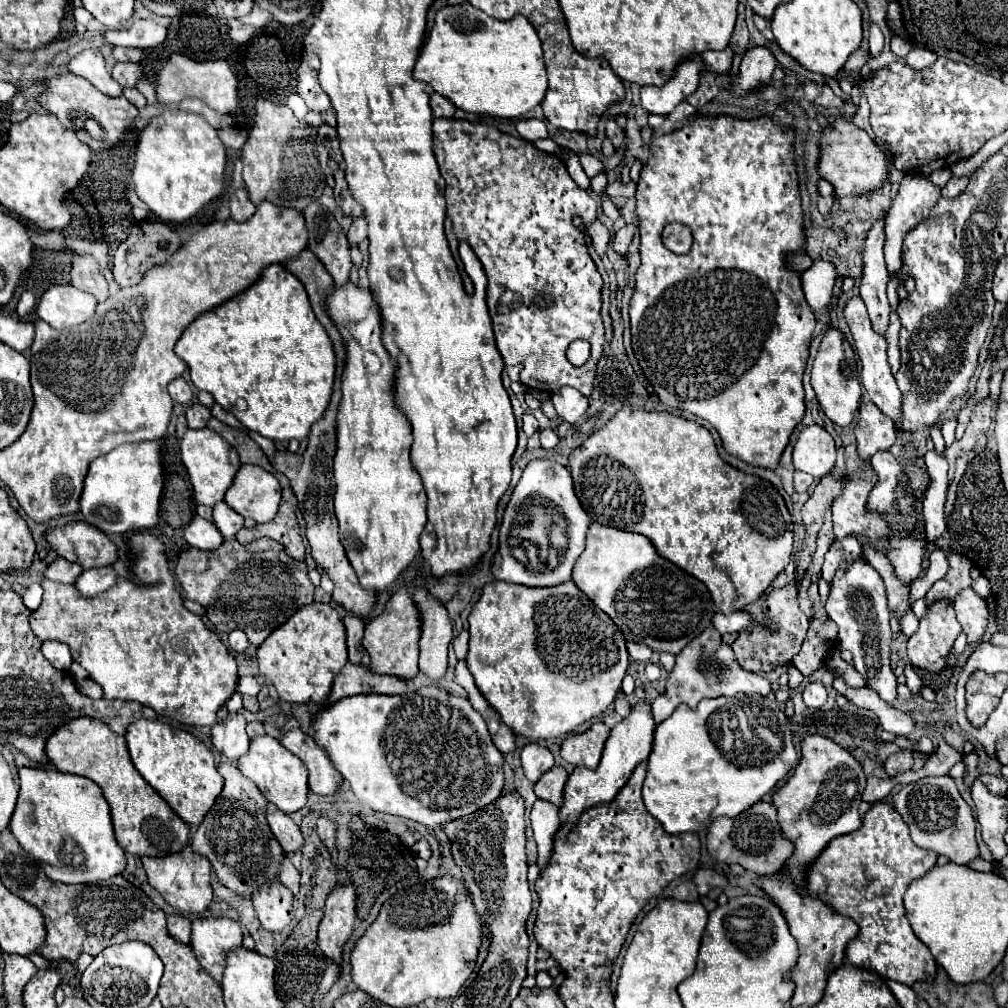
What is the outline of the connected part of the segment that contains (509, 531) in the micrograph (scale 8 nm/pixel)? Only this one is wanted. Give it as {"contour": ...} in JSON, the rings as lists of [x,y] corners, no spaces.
{"contour":[[[551,460],[529,462],[503,514],[503,524],[499,530],[499,540],[501,540],[499,552],[491,568],[495,580],[525,584],[525,586],[555,586],[555,584],[571,580],[571,570],[579,554],[585,550],[585,532],[589,524],[591,524],[591,518],[587,518],[587,512],[579,506],[569,468]]]}

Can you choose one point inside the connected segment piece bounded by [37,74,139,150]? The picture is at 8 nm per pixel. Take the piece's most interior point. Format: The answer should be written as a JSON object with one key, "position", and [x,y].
{"position":[99,121]}

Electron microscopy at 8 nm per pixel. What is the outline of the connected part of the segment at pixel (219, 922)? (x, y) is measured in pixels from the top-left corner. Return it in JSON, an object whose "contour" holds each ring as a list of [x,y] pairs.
{"contour":[[[199,916],[191,924],[191,948],[201,966],[221,982],[223,954],[227,948],[241,946],[241,926],[231,918]]]}

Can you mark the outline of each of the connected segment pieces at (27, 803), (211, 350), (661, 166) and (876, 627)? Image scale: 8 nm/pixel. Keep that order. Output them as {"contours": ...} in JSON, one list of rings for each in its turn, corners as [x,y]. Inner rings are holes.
{"contours":[[[[21,768],[19,780],[21,790],[9,830],[13,832],[13,836],[27,854],[43,862],[47,878],[63,884],[97,884],[125,870],[127,866],[125,850],[115,840],[109,804],[101,788],[93,780],[75,774],[65,774],[59,770],[39,770],[39,768]]],[[[271,264],[263,270],[261,278],[251,284],[249,288],[245,288],[241,294],[233,296],[231,300],[215,306],[213,310],[207,310],[203,312],[203,316],[197,316],[195,322],[191,322],[187,326],[187,330],[181,334],[181,338],[177,340],[175,344],[175,354],[187,362],[189,366],[189,372],[191,372],[191,382],[199,388],[199,390],[207,390],[217,404],[221,404],[227,412],[231,412],[247,430],[255,430],[259,432],[261,436],[265,438],[271,438],[271,440],[291,440],[291,438],[297,438],[297,440],[303,440],[307,438],[309,430],[311,430],[311,424],[317,422],[323,412],[327,410],[329,406],[329,400],[331,400],[331,392],[333,392],[333,382],[335,382],[335,352],[333,352],[333,346],[331,346],[331,340],[325,332],[325,328],[319,324],[319,320],[315,318],[313,310],[311,310],[311,304],[309,304],[309,298],[307,298],[307,292],[303,290],[303,284],[291,274],[287,272],[281,264]]],[[[721,116],[717,120],[711,118],[695,118],[691,124],[683,126],[681,130],[675,130],[671,134],[659,136],[651,142],[651,154],[647,164],[641,170],[641,180],[637,184],[637,214],[639,214],[639,232],[641,232],[641,266],[635,272],[635,290],[629,306],[631,316],[631,346],[639,360],[639,366],[657,392],[659,400],[669,408],[679,408],[689,414],[695,414],[707,422],[719,432],[723,448],[727,454],[751,464],[775,470],[781,458],[781,452],[789,444],[789,436],[795,430],[795,426],[801,422],[805,414],[805,392],[803,392],[803,372],[809,358],[809,344],[815,330],[815,316],[809,308],[801,278],[787,270],[783,264],[783,256],[787,252],[795,252],[805,248],[805,236],[803,236],[803,214],[801,214],[801,198],[799,198],[799,182],[797,172],[793,164],[793,130],[787,130],[785,126],[773,124],[769,118],[759,118],[757,122],[747,120],[733,120],[727,116]],[[669,222],[681,222],[691,228],[693,232],[693,246],[687,254],[677,256],[671,250],[663,248],[661,242],[661,230]]],[[[855,558],[837,568],[829,586],[831,592],[825,602],[825,612],[839,626],[837,646],[853,654],[853,666],[867,678],[867,686],[877,690],[885,702],[893,702],[897,698],[897,678],[893,676],[889,662],[893,632],[889,628],[889,606],[883,578],[879,578],[879,572],[865,560]]]]}

